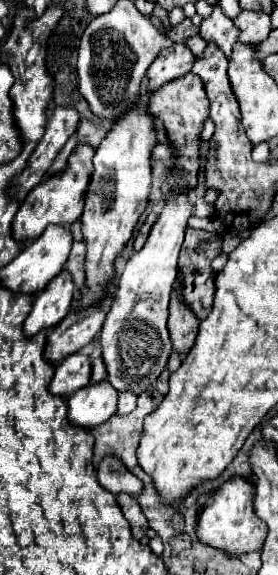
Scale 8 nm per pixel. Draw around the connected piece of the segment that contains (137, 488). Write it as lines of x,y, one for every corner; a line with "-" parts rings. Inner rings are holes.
106,455
100,461
96,473
98,473
98,483
114,495
118,495
118,493
138,495
138,493
142,493
142,481
136,479
136,475
132,475
126,469
126,465
114,455

